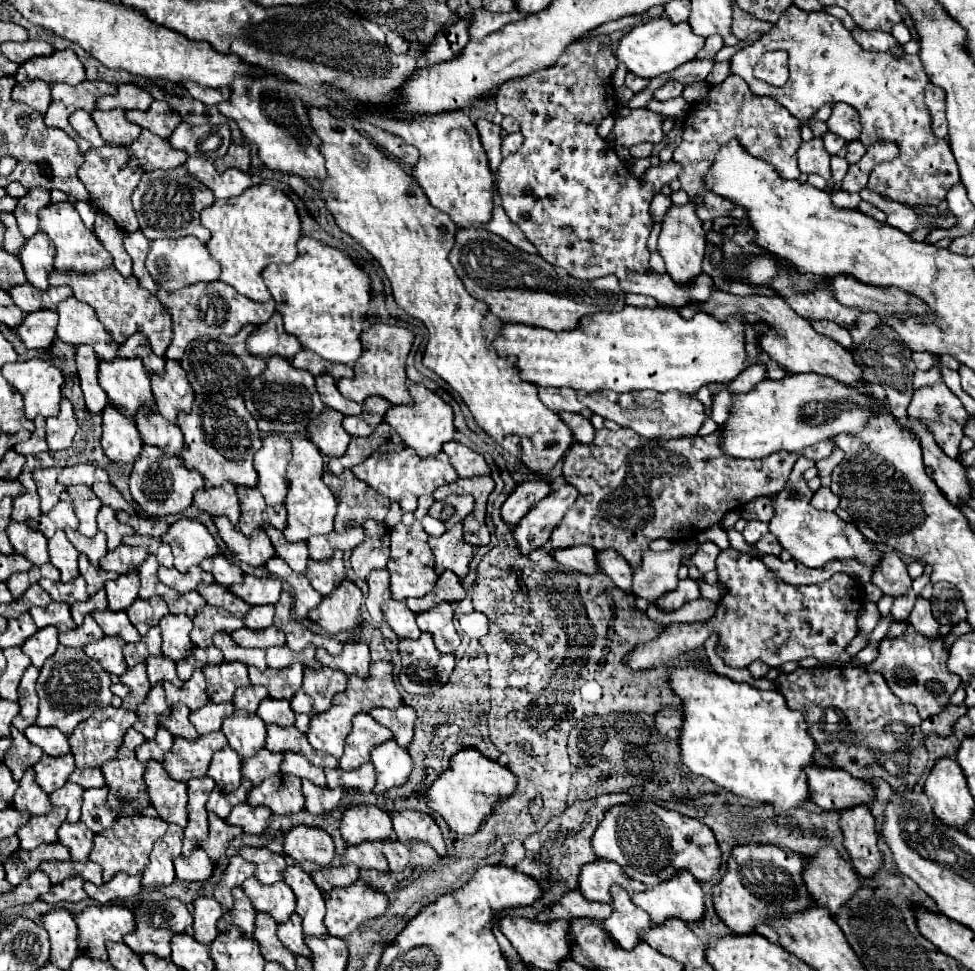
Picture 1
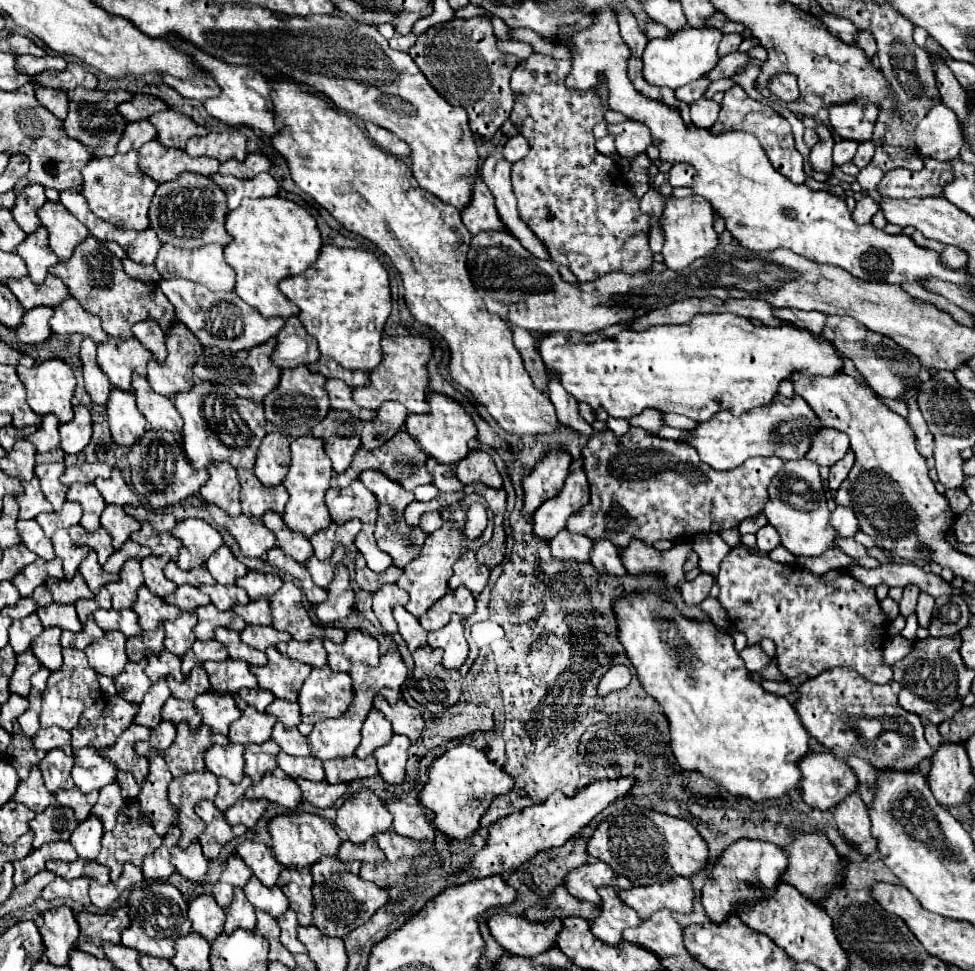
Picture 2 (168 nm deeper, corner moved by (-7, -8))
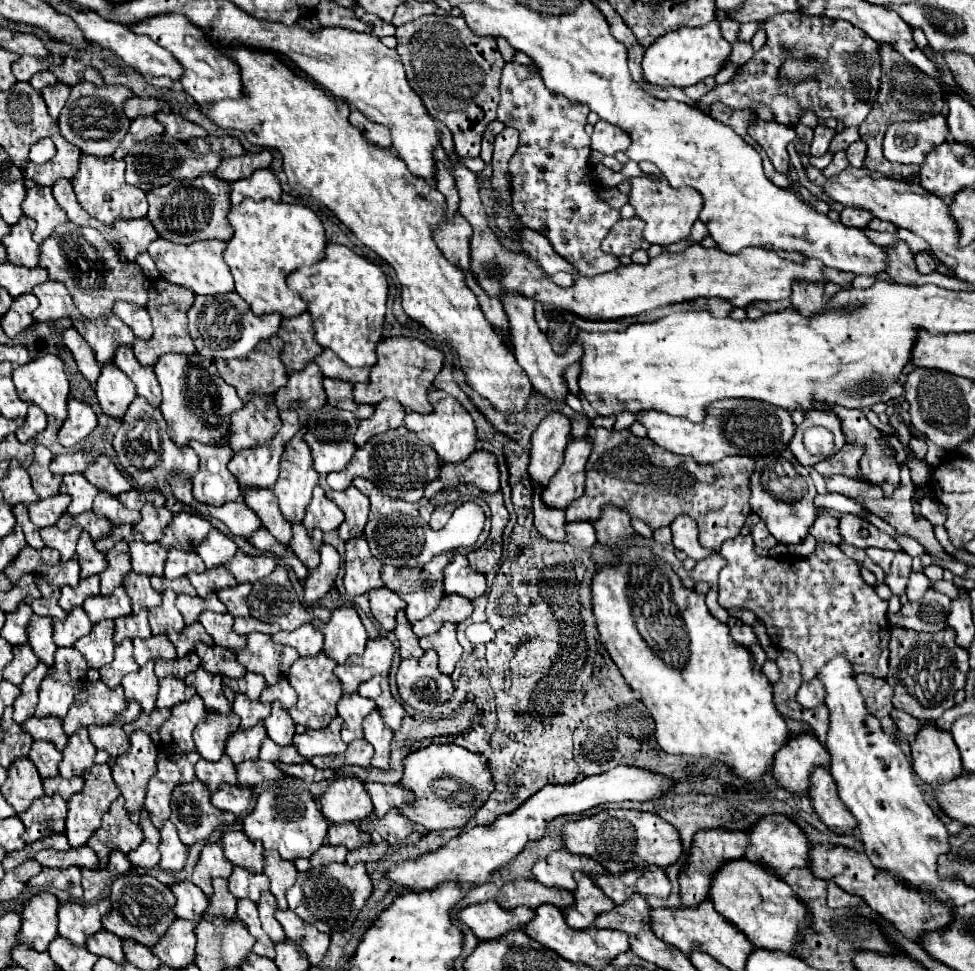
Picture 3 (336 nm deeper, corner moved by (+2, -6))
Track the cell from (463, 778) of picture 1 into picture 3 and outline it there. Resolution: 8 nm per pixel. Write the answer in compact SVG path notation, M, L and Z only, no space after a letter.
M430 744L414 750L404 758L404 776L400 780L416 794L414 804L402 804L400 814L412 822L422 824L426 830L462 828L482 808L494 790L494 780L482 756L456 746L456 744Z

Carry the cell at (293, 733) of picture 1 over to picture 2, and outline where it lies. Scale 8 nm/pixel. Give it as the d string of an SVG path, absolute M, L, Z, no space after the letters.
M279 722L275 724L273 728L273 734L271 734L271 740L279 744L279 748L291 756L313 756L309 744L307 744L307 738L297 730L285 730L279 726Z

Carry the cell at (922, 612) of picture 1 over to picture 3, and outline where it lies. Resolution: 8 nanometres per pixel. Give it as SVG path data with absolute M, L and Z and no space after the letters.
M910 572L910 580L906 586L906 594L910 602L920 600L920 596L924 596L924 592L930 588L930 580L924 576L924 572Z

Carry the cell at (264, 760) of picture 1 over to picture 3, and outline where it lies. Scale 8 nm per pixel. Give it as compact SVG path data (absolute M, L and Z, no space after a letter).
M258 722L252 728L246 728L246 730L238 728L226 740L226 754L232 758L234 764L240 764L244 760L256 760L258 748L264 738L266 738L266 728L262 722Z

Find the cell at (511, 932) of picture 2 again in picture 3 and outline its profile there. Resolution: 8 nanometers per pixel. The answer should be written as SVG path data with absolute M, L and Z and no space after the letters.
M482 902L460 910L458 920L466 924L478 940L496 940L506 932L524 926L528 920L532 920L532 916L534 910L526 906L506 910L500 908L496 902Z

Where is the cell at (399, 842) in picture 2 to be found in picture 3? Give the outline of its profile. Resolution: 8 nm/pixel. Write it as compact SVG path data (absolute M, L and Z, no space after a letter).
M392 808L386 816L378 818L378 816L368 816L364 820L358 822L360 828L364 832L368 832L372 836L374 842L386 840L388 844L398 844L402 840L406 840L412 832L412 822L404 816L398 814L396 808Z

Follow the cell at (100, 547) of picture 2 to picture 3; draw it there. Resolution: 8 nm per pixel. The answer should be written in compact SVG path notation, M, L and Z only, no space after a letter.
M92 510L78 514L74 520L76 520L76 524L80 524L84 530L88 530L88 532L94 536L94 540L98 540L102 534L110 532L110 528L112 528L112 524L108 524L106 518L96 516Z

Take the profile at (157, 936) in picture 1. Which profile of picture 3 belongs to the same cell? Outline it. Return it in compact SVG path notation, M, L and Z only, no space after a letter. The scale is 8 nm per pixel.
M148 874L118 876L112 882L110 900L112 900L112 910L102 918L102 926L120 938L132 938L148 948L156 944L156 940L164 936L172 920L176 920L176 914L174 914L176 900L172 890Z

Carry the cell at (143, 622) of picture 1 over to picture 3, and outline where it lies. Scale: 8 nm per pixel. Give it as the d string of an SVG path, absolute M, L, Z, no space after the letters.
M134 570L128 572L122 586L126 588L128 596L132 598L134 612L138 612L140 608L154 608L162 602L162 596L150 586L150 578L144 574L136 574Z

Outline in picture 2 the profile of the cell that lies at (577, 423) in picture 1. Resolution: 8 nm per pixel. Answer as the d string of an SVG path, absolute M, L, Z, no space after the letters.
M551 374L551 382L549 382L549 400L553 402L555 410L557 410L557 418L561 424L565 424L567 428L571 428L573 432L581 434L581 436L587 436L591 438L593 436L593 428L579 416L579 410L577 410L577 400L575 398L569 398L569 394L565 394L565 390L561 388L561 384L557 382L557 378L553 378Z

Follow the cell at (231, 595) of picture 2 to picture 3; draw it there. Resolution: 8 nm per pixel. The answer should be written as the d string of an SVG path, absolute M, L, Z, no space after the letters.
M212 568L212 570L204 570L202 574L190 572L188 574L192 586L198 590L198 594L204 598L208 592L218 592L220 588L228 588L228 586L236 586L238 582L234 580L234 576L224 568Z

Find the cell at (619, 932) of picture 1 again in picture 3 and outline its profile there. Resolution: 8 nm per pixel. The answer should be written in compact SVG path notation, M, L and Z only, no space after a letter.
M574 872L574 880L576 880L576 890L574 890L574 904L564 908L562 914L568 922L568 926L582 930L594 924L596 916L600 912L608 912L608 908L612 908L612 900L600 892L600 888L596 886L596 882L582 874L582 872Z

